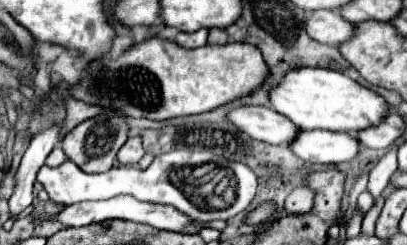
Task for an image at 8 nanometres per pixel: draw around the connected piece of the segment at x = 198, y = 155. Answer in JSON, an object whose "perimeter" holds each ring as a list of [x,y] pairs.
{"perimeter":[[[174,150],[156,156],[146,170],[136,166],[114,166],[104,174],[86,174],[72,160],[66,160],[58,168],[44,164],[36,178],[46,188],[50,200],[58,204],[62,202],[68,206],[82,200],[106,200],[118,194],[130,194],[138,200],[176,206],[180,212],[204,222],[230,220],[232,216],[244,212],[256,194],[256,174],[252,174],[248,166],[216,158],[216,154],[206,150]]]}

